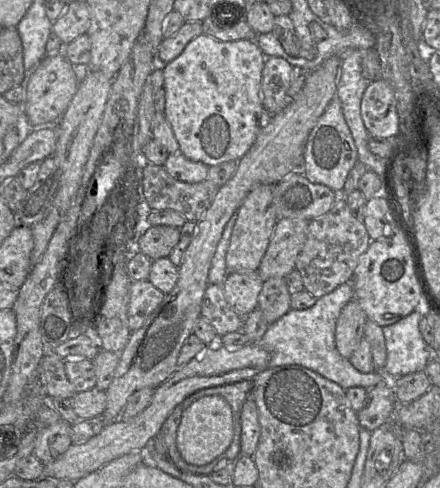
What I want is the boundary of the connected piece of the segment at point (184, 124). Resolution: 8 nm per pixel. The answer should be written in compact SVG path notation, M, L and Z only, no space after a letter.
M200 34L187 44L178 57L162 65L166 97L164 115L186 158L210 167L239 161L249 151L266 117L271 116L262 106L261 82L265 59L255 40L224 42Z

